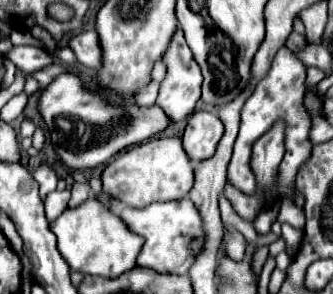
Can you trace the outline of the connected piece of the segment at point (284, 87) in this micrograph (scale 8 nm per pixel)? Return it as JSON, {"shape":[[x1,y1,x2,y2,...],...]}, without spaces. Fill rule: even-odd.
{"shape":[[281,48,271,64,269,74,259,82,259,86,253,90,253,94,249,96,249,100,245,102,243,110,241,110,241,128,239,128,239,136,235,140,235,150,233,150,233,158,229,162,229,184,239,188,243,194,247,196,255,196,259,192,259,184,255,178,255,172,251,168,251,152,253,152,253,144,275,124,275,120,283,118,287,122,287,138,285,138,285,158,279,166,279,180,273,182,273,188,269,190,271,194,267,194,267,202,271,204,275,202,275,198,279,196,279,190,283,196,289,194,295,174,299,172,299,166,309,158,311,154,311,142,309,142,309,128,311,128,311,118,303,108,303,96,305,96,305,64,301,64,291,50]]}

